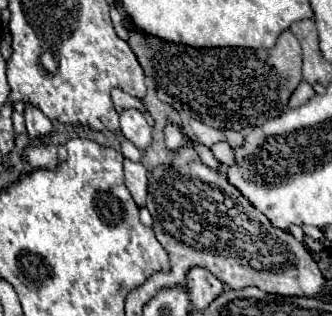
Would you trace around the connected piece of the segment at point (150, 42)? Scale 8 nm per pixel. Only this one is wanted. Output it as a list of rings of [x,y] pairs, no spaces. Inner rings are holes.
[[[284,30],[274,48],[266,50],[252,50],[252,48],[190,48],[164,42],[160,38],[144,36],[140,32],[130,32],[130,48],[134,50],[140,66],[144,68],[146,76],[152,78],[158,98],[172,108],[180,110],[184,116],[202,120],[214,128],[252,128],[268,118],[278,116],[286,104],[294,88],[302,82],[302,52],[300,44],[290,30]]]

